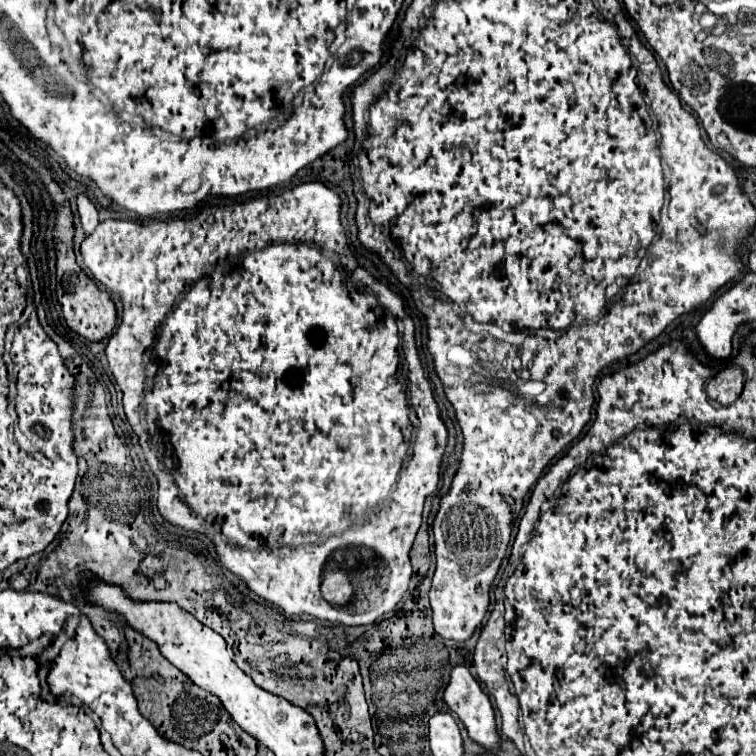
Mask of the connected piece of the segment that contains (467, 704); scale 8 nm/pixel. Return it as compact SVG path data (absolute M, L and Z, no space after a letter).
M456 666L452 670L444 700L450 710L462 720L468 730L468 736L476 744L486 750L502 746L492 704L466 666Z

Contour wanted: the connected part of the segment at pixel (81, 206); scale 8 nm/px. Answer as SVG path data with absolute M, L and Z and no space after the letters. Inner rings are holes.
M84 194L78 196L78 214L80 214L80 224L84 234L94 232L98 226L98 210L96 210L96 204L90 202L90 198Z

